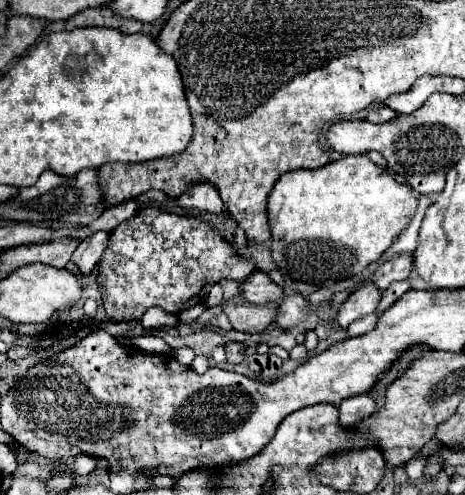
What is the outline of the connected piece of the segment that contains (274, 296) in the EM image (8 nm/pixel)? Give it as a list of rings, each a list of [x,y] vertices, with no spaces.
[[[254,271],[244,283],[242,297],[252,305],[266,305],[284,299],[284,289],[276,285],[266,273]]]

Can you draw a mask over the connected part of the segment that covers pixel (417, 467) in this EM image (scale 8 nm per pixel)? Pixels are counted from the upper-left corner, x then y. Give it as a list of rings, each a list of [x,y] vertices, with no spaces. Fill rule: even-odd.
[[[412,457],[412,459],[404,465],[404,469],[410,479],[419,479],[424,475],[426,463],[428,463],[428,457]]]

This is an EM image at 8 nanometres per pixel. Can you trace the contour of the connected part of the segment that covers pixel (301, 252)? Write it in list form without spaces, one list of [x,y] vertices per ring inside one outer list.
[[[352,155],[332,161],[320,169],[296,169],[276,181],[268,197],[268,217],[272,229],[272,257],[278,269],[292,279],[306,281],[318,287],[332,287],[352,275],[362,273],[370,263],[398,239],[418,209],[418,197],[408,183],[398,183],[388,173],[374,165],[368,155]]]

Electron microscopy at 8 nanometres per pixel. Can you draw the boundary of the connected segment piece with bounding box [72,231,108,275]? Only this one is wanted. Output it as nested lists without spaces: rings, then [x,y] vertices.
[[[98,231],[98,233],[90,235],[90,239],[84,239],[80,243],[80,247],[72,255],[72,261],[80,267],[82,275],[88,275],[92,271],[92,267],[100,261],[100,257],[106,249],[106,243],[108,243],[108,233],[104,233],[104,231]]]

